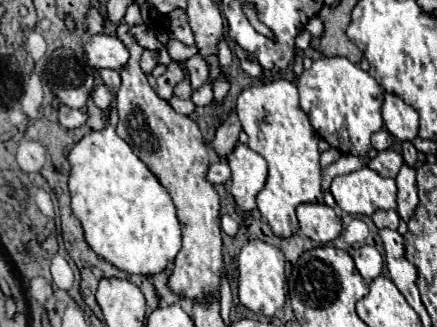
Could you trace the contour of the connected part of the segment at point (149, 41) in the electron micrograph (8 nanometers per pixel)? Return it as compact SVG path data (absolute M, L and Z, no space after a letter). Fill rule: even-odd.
M140 23L140 25L132 25L132 27L130 27L130 35L134 35L134 39L138 41L138 45L140 45L142 49L150 49L150 51L160 49L156 35L154 35L152 31L144 31L144 25L142 25L142 23Z

